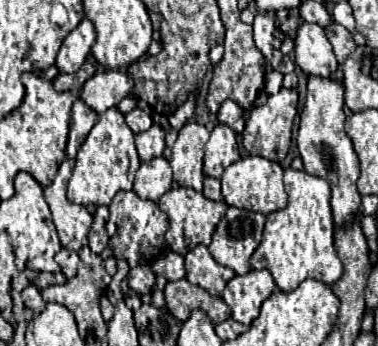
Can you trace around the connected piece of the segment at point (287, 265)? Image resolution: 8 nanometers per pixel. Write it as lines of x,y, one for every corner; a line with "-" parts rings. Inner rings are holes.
286,168
284,186
288,194
288,206
284,210
266,216
262,242
252,254
254,270
270,270
276,286
282,292
292,292
308,276
334,284
342,276
342,262
334,250
334,220
330,208
330,184
324,178
312,176
304,170

